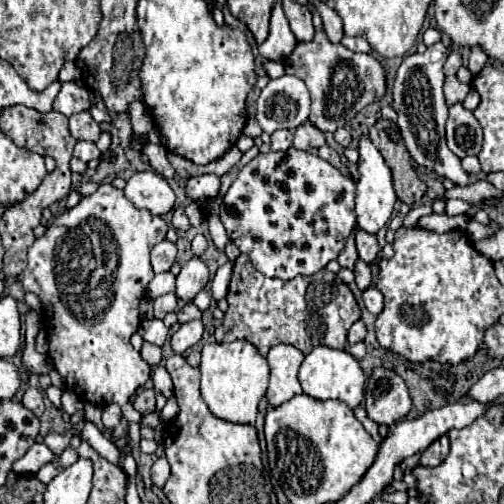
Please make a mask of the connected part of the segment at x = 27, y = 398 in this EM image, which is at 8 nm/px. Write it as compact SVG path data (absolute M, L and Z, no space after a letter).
M29 388L23 396L23 406L31 410L35 416L43 416L45 412L45 402L43 402L43 392L39 388Z

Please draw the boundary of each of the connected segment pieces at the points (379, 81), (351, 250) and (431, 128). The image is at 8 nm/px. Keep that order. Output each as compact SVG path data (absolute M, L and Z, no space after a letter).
M315 30L311 42L297 42L291 56L283 60L283 66L287 74L307 84L311 94L309 122L321 132L335 132L349 124L365 106L383 100L387 92L387 74L375 56L351 52L343 44L333 44L323 30Z
M351 234L351 238L349 238L349 242L347 242L345 250L339 254L337 262L339 262L339 266L341 266L341 268L349 268L351 272L355 272L355 264L357 264L357 250L355 250L355 238L353 238L353 234Z
M443 42L429 46L423 54L411 54L397 70L393 86L393 108L399 114L397 126L401 128L407 150L419 166L425 166L439 176L449 178L457 186L467 186L467 172L461 168L461 160L445 144L445 120L447 106L443 96L443 64L447 60L447 48Z

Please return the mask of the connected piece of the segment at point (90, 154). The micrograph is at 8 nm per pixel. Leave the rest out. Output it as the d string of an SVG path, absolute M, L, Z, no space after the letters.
M81 140L81 142L77 142L73 156L79 158L79 160L83 160L83 162L89 162L89 160L93 160L93 158L99 158L101 152L99 152L99 148L97 148L93 142Z

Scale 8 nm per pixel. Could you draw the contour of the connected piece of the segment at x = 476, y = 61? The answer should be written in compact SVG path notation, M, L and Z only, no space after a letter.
M471 48L471 58L469 58L469 70L473 76L479 76L483 66L489 62L487 54L481 48Z

